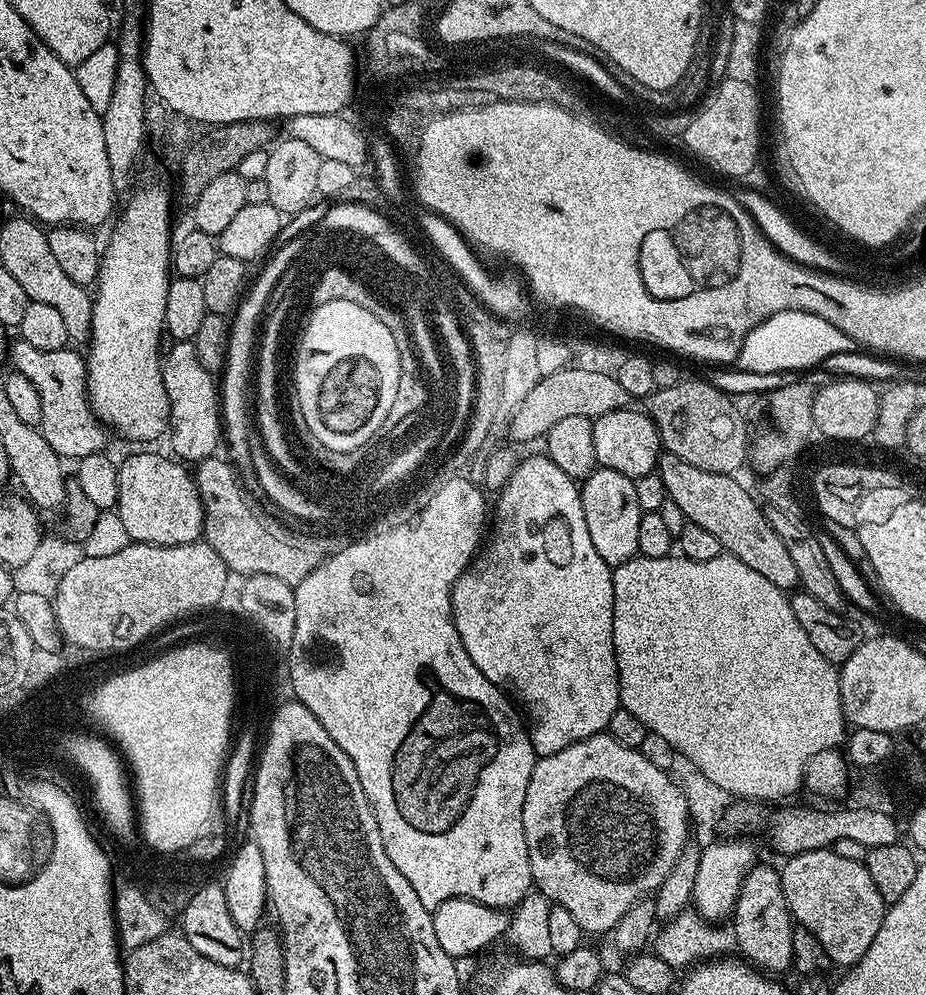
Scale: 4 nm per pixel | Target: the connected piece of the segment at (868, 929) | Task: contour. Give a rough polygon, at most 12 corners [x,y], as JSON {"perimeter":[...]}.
{"perimeter":[[789,856],[793,921],[847,970],[886,911],[864,863]]}

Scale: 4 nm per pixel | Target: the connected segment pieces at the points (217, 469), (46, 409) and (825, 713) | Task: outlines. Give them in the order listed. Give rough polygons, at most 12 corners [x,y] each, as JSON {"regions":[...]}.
{"regions":[[[210,455],[194,468],[203,543],[237,577],[293,586],[312,556],[280,544],[244,508],[237,469]],[[17,339],[10,364],[42,398],[40,432],[61,458],[103,453],[88,366],[71,347]],[[738,558],[612,568],[620,703],[732,798],[846,740]]]}

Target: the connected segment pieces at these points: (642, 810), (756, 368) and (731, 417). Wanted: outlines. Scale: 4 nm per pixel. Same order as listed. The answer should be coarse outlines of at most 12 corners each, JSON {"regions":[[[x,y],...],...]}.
{"regions":[[[601,734],[537,759],[532,879],[608,934],[690,843],[667,772]],[[780,311],[748,332],[737,369],[803,372],[857,351],[818,315]],[[707,379],[643,397],[664,452],[736,474],[750,456],[737,402]]]}

